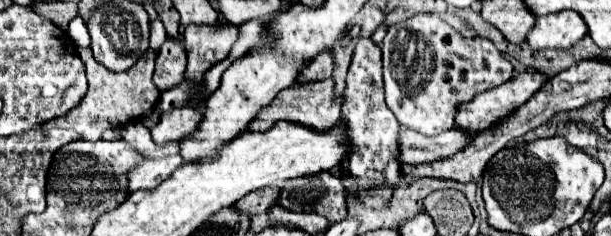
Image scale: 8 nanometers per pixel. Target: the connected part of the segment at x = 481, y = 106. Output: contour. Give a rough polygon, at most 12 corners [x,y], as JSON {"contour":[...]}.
{"contour":[[522,71],[462,103],[456,123],[484,131],[522,107],[550,77]]}

